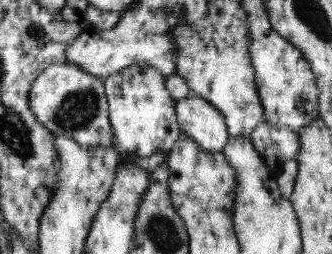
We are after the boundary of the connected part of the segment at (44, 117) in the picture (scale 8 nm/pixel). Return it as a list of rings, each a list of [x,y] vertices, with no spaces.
[[[65,59],[50,64],[34,80],[29,90],[29,107],[37,123],[55,137],[65,137],[88,147],[113,146],[104,80],[84,72],[75,64],[68,64]]]

